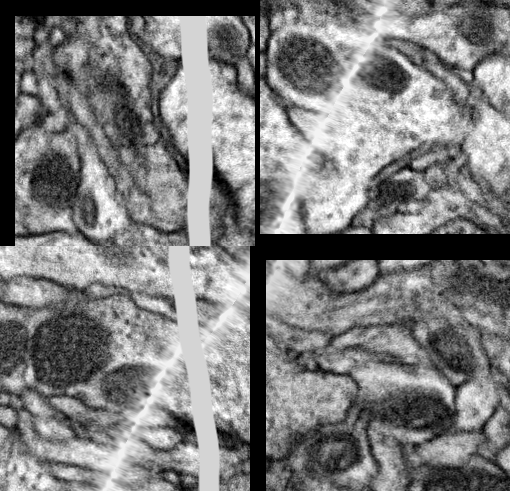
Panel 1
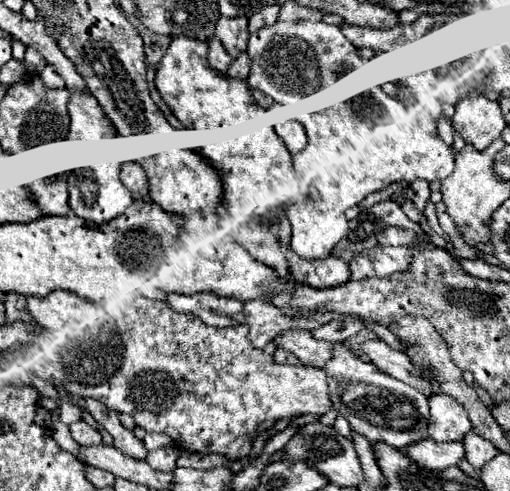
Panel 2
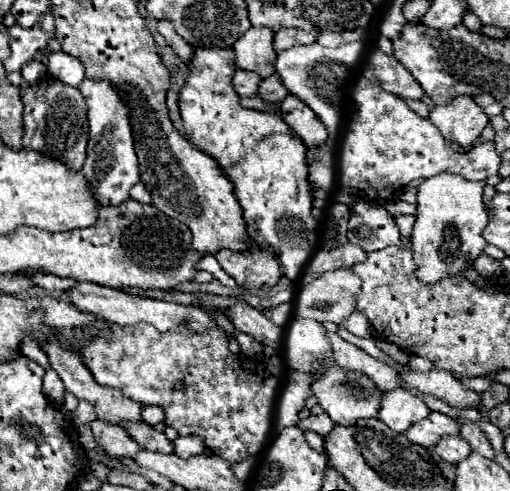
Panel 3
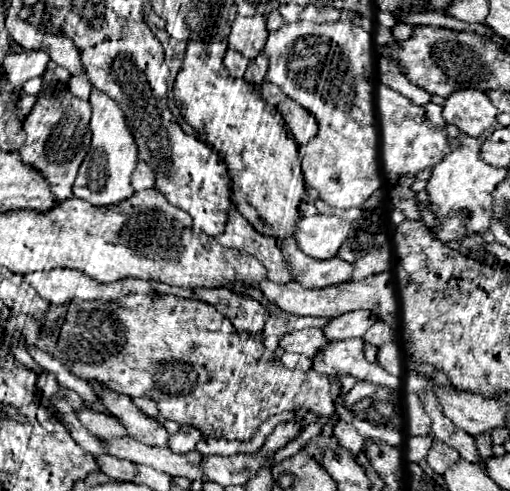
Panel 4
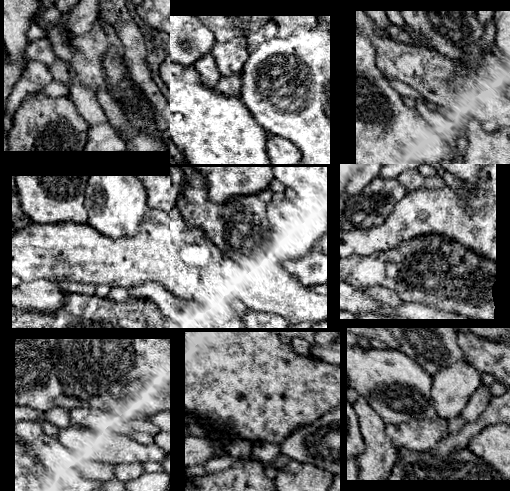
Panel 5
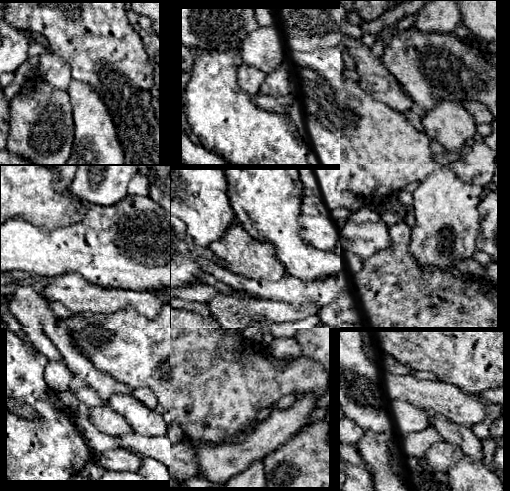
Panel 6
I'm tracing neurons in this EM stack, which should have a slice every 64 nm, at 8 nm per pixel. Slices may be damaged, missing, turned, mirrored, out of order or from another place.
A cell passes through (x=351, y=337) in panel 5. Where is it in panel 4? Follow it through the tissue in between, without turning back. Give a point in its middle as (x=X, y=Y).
(x=311, y=342)

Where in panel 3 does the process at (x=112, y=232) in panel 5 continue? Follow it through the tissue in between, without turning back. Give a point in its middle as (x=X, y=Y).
(x=112, y=169)

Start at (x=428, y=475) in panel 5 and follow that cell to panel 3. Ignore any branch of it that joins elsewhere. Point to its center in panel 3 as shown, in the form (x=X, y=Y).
(x=387, y=472)

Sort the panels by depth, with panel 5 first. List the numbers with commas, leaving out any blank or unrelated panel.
5, 1, 2, 4, 6, 3

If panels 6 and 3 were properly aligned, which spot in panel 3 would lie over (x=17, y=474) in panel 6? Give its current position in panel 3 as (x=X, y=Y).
(x=14, y=489)

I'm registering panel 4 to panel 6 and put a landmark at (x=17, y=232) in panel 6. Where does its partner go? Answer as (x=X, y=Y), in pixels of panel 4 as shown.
(x=12, y=230)

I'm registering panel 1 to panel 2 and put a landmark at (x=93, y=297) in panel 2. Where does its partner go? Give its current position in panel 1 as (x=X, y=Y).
(x=75, y=286)

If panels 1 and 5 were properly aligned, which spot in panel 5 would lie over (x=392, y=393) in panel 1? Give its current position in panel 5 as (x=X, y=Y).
(x=371, y=375)

